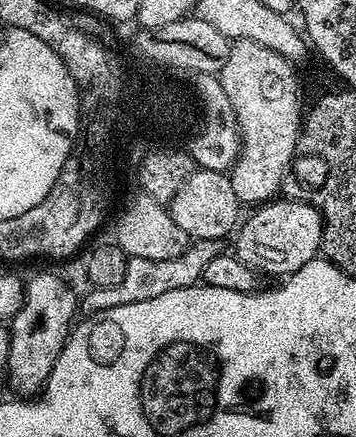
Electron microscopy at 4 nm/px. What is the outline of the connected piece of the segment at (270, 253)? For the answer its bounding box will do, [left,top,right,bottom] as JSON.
[236,199,322,279]

